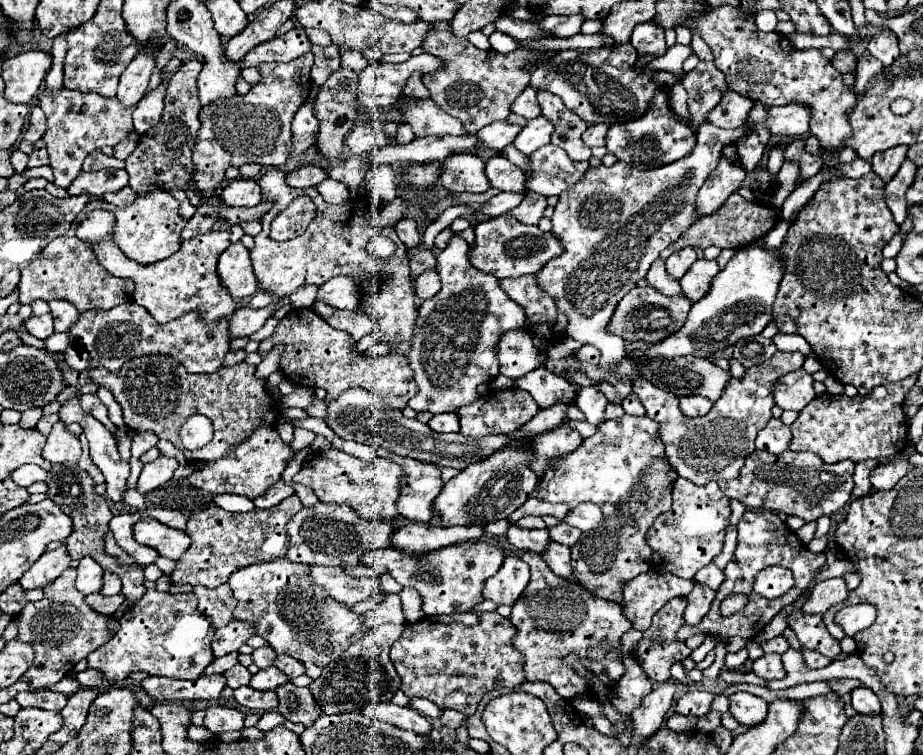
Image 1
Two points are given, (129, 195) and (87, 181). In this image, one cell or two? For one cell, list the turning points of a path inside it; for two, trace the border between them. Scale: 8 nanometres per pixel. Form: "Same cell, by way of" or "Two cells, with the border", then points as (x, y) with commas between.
Two cells, with the border (102, 199), (102, 197), (105, 194), (119, 191), (121, 190), (121, 188), (124, 188), (128, 185)

